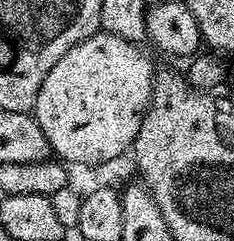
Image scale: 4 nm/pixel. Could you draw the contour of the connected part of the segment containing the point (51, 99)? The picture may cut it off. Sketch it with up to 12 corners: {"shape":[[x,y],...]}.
{"shape":[[97,33],[62,53],[34,114],[65,164],[133,150],[144,49]]}

